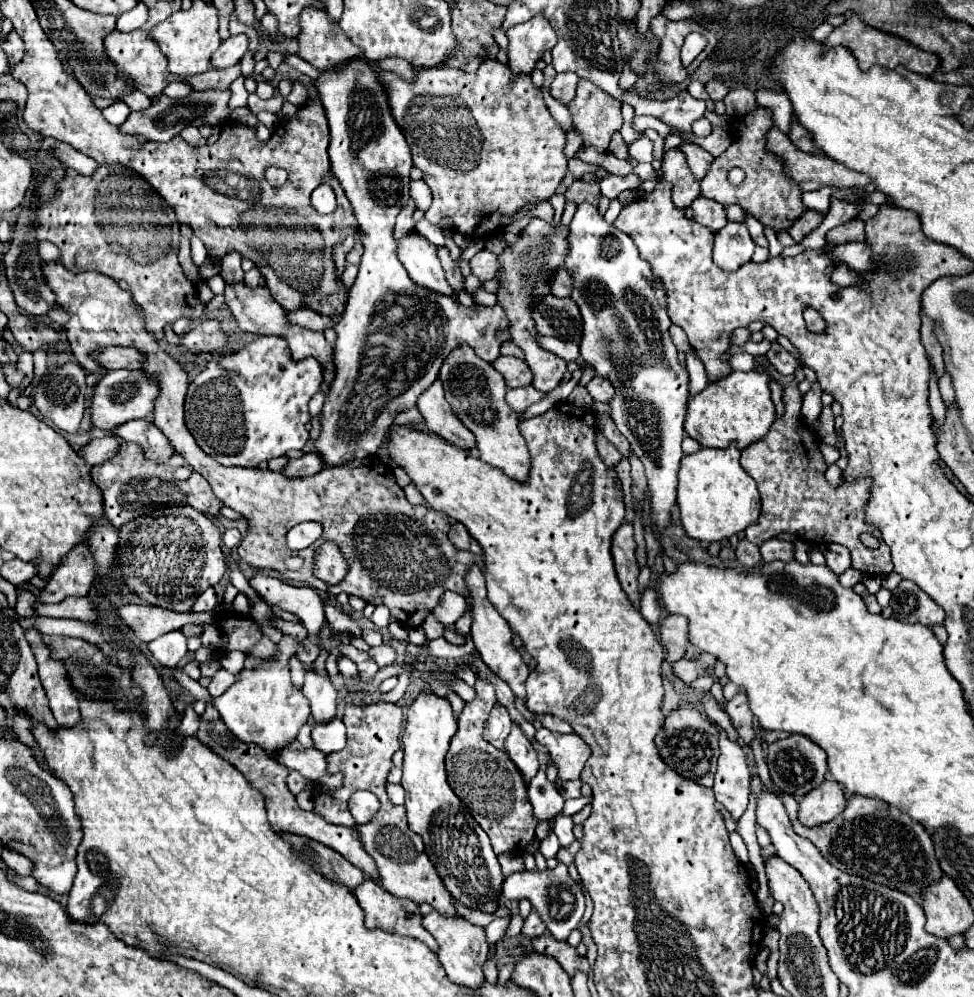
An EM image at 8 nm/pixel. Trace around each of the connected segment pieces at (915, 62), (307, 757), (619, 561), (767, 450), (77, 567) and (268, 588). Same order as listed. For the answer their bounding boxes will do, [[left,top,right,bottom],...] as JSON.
[[825,16,941,76],[277,742,343,790],[613,522,641,608],[741,380,893,576],[39,546,93,604],[249,574,325,644]]

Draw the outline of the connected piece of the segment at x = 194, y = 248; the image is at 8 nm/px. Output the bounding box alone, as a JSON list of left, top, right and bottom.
[190,236,207,267]

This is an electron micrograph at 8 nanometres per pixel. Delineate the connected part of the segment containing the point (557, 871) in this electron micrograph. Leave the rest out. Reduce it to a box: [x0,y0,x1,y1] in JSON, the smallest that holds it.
[501,862,585,940]

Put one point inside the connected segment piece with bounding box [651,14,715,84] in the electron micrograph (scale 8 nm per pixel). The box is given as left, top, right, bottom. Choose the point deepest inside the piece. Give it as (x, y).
(671, 34)

